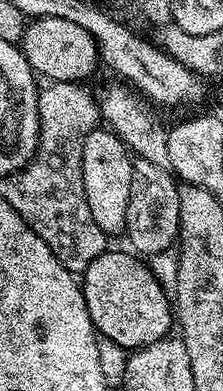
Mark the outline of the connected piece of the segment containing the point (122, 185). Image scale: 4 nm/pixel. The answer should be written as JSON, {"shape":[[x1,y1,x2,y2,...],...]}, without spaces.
{"shape":[[98,126,84,140,82,146,82,174,86,202,90,206,90,214,94,214,94,222,105,234,118,234,125,231,126,208,130,203,130,186,132,176,133,153,115,132,107,127]]}

